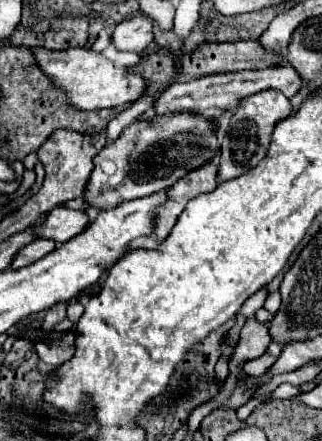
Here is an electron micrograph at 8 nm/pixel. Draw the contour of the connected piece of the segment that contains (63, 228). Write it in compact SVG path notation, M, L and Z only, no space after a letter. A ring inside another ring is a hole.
M56 206L40 224L32 224L28 230L38 238L50 238L56 242L66 242L72 236L80 234L88 226L90 218L82 210L68 210Z

